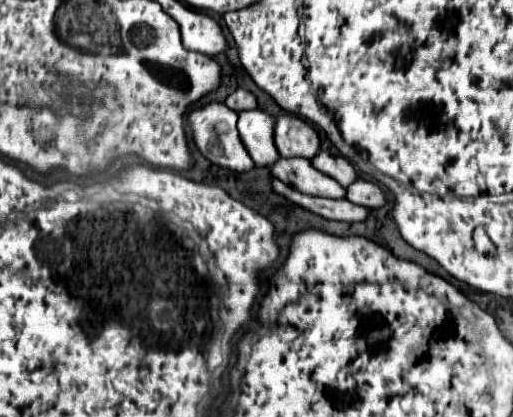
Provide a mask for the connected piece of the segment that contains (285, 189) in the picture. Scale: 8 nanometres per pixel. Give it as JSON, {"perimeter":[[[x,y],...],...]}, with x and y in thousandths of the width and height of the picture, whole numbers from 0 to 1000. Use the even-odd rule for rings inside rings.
{"perimeter":[[[534,432],[534,456],[550,470],[558,470],[561,480],[569,480],[581,494],[600,499],[612,513],[624,513],[639,528],[667,528],[667,532],[713,532],[721,504],[698,489],[678,484],[674,475],[667,480],[639,480],[639,475],[616,475],[616,470],[600,470],[589,460],[569,456],[565,446],[554,446],[554,436]]]}

